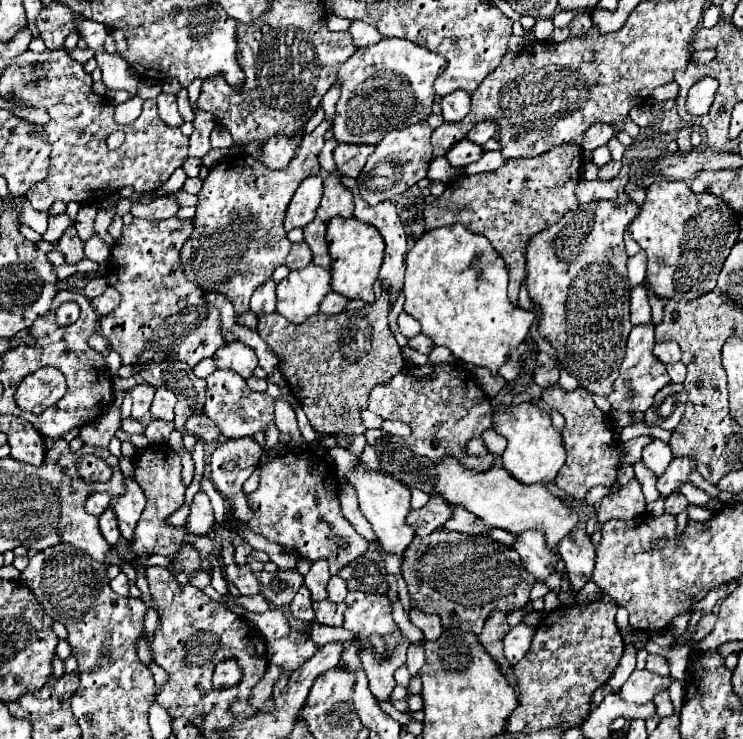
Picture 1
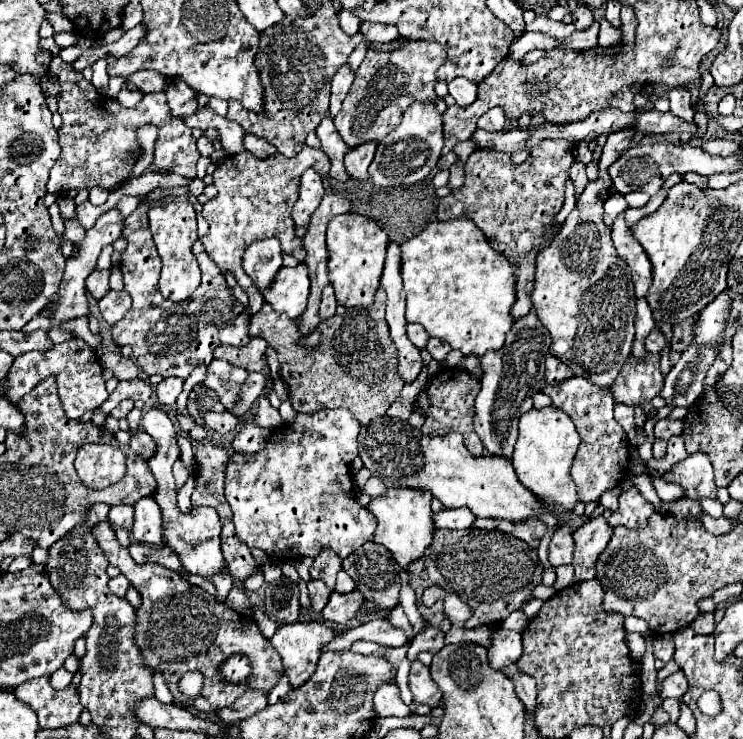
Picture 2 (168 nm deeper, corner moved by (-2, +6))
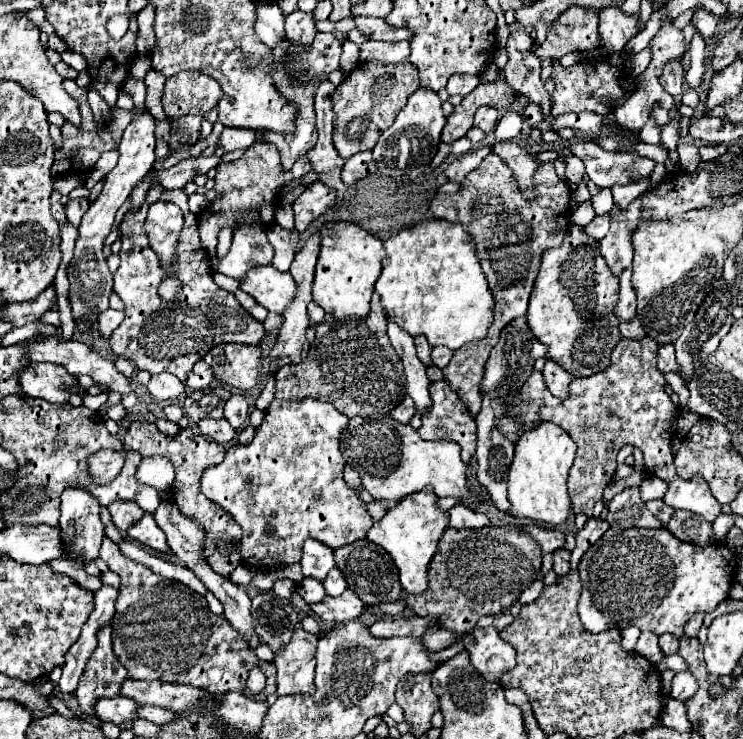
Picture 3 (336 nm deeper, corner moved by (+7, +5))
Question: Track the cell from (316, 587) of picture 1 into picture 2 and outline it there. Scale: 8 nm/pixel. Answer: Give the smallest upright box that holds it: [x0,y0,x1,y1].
[311,547,341,587]

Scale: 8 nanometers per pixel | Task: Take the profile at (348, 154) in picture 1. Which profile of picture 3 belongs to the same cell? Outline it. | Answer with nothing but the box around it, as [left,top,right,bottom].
[342,150,376,184]

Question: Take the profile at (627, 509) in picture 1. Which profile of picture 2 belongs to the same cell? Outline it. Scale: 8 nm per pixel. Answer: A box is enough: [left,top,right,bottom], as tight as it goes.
[609,487,655,529]

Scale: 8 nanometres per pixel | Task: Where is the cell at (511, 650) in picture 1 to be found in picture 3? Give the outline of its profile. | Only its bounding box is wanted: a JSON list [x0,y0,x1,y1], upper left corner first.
[460,628,516,682]

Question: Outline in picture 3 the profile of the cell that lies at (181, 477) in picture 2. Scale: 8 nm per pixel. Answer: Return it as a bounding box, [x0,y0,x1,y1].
[138,456,174,490]

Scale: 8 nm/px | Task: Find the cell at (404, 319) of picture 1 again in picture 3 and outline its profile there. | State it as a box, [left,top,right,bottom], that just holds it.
[414,336,432,366]

